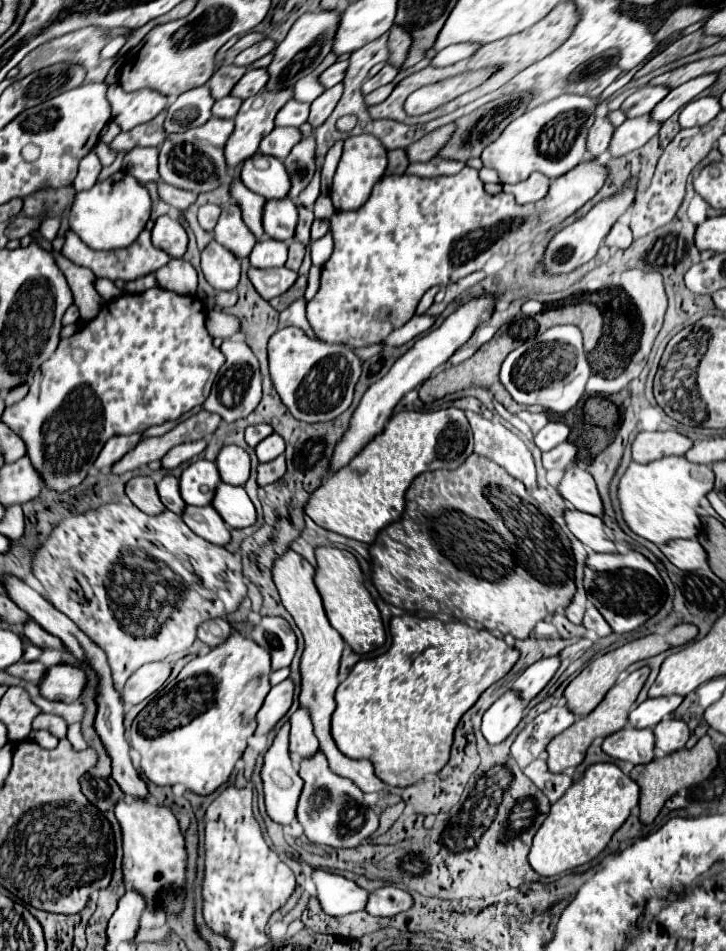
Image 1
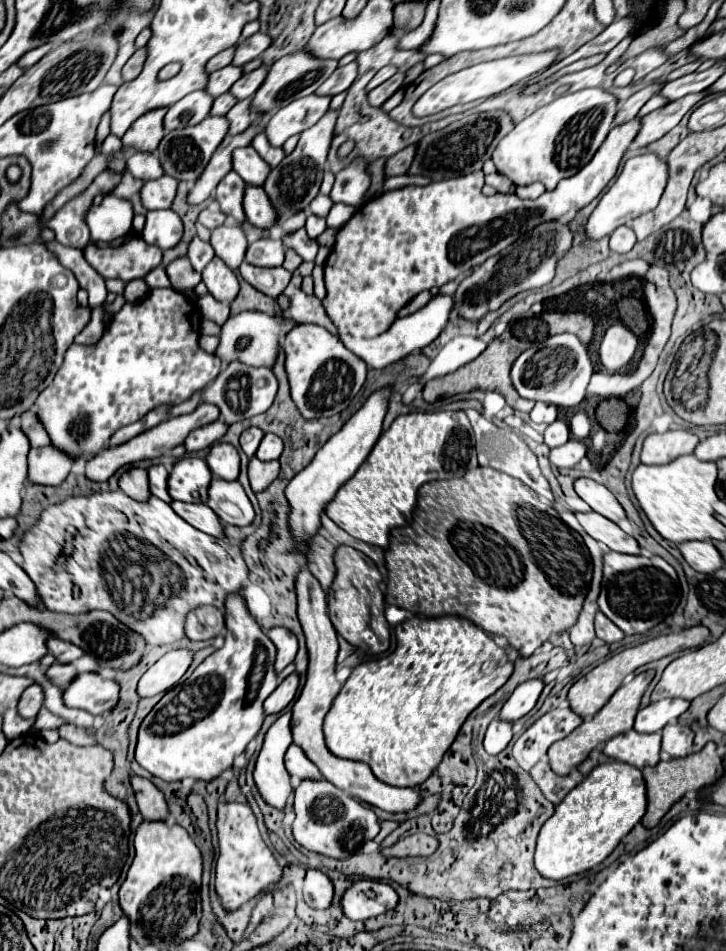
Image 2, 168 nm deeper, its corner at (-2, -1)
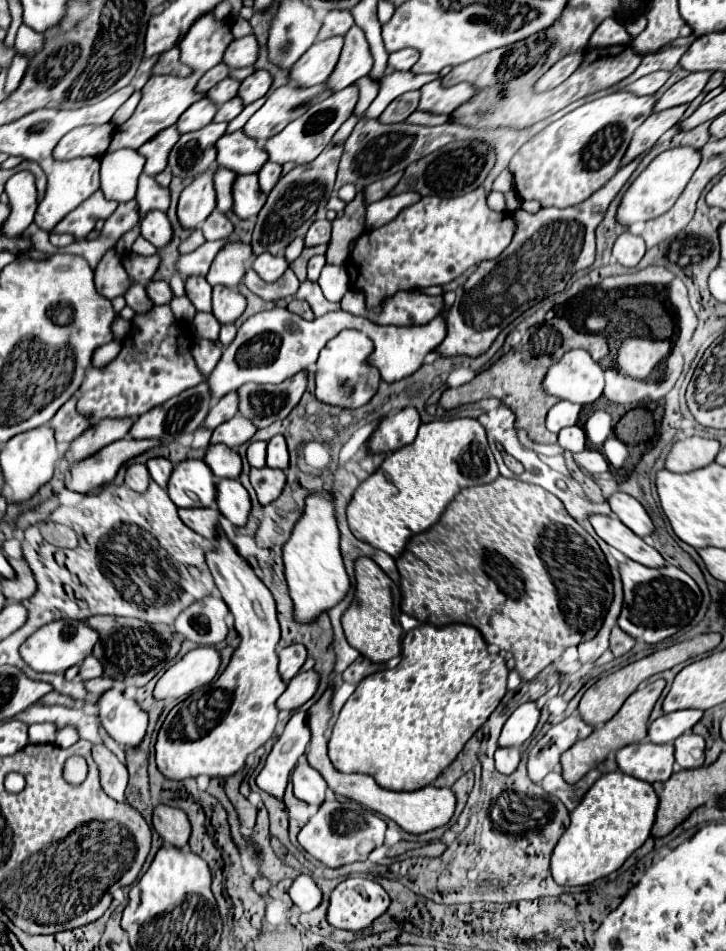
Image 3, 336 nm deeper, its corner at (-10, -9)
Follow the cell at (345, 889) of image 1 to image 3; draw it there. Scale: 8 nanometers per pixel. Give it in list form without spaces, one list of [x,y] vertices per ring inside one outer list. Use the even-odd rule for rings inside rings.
[[[305,873],[293,881],[293,885],[289,887],[289,897],[301,911],[311,911],[321,903],[319,887],[311,879],[311,875]]]

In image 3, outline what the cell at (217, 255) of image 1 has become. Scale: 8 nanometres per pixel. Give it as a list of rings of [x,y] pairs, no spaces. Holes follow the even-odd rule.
[[[213,287],[213,315],[221,325],[235,323],[245,311],[245,297],[227,287]]]

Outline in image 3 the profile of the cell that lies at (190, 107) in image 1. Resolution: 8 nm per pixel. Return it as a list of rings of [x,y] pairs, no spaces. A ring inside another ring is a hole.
[[[207,97],[195,101],[177,121],[177,129],[179,133],[191,133],[191,131],[197,131],[205,125],[209,125],[217,113],[217,105],[211,103]]]

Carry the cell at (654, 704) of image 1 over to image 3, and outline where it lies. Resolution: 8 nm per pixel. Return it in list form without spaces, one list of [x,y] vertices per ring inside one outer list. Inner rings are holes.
[[[683,709],[667,713],[649,725],[649,741],[653,743],[673,743],[679,735],[693,729],[693,725],[703,717],[701,709]]]

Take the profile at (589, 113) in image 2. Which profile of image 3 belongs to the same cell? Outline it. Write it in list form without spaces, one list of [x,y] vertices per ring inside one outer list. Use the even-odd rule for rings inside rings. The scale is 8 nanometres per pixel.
[[[617,91],[587,101],[537,133],[509,163],[521,199],[535,199],[541,207],[557,209],[583,203],[621,169],[619,163],[623,161],[633,133],[653,113],[655,103],[657,99],[653,95],[639,97],[629,91]]]

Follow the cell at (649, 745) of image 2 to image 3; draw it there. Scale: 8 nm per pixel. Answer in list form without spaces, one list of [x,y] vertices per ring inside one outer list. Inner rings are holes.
[[[641,741],[627,745],[617,751],[617,765],[623,773],[643,779],[647,783],[667,781],[673,773],[673,745],[657,745],[651,741]]]

